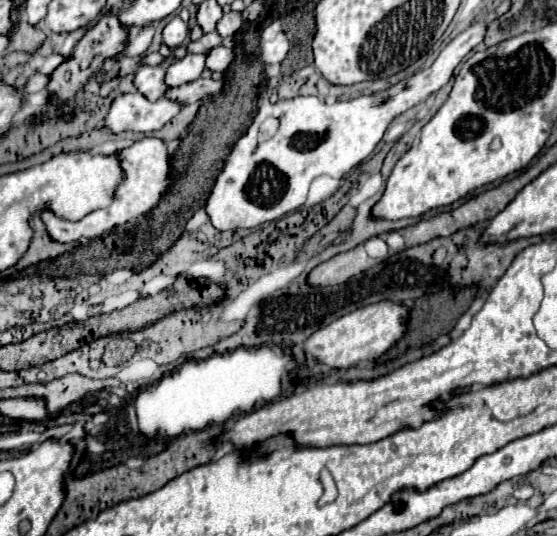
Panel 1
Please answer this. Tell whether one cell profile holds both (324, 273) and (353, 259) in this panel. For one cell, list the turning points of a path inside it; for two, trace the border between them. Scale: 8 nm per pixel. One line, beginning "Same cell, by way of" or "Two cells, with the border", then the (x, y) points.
Same cell, by way of (338, 265)

